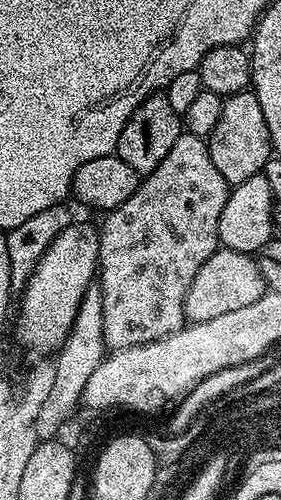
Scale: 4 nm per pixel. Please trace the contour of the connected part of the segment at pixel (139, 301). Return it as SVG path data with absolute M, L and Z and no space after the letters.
M185 132L177 140L177 144L173 144L173 148L169 148L165 160L161 160L161 164L157 164L157 168L153 168L153 172L146 174L140 181L139 187L133 192L133 196L129 196L129 200L125 200L125 204L121 204L104 217L107 219L104 220L103 226L101 225L99 230L97 289L103 298L103 345L108 351L124 350L126 346L143 346L147 342L156 342L162 338L168 338L170 334L175 334L184 328L187 318L185 300L189 292L189 284L193 284L193 276L197 276L201 264L205 264L205 260L209 260L209 256L213 256L221 246L219 221L221 220L221 212L225 208L228 193L229 187L225 176L221 176L221 172L217 172L213 160L209 160L209 148L206 141Z

